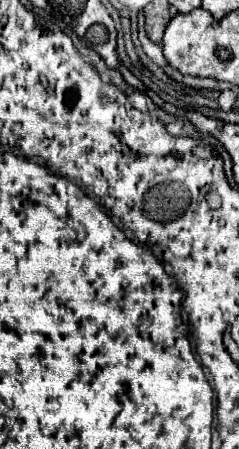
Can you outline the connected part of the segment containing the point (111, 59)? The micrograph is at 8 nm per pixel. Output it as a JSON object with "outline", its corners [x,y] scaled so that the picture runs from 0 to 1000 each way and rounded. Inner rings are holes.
{"outline":[[[469,94],[469,98],[452,98],[452,102],[410,102],[402,116],[435,129],[444,147],[502,147],[502,134],[494,134],[494,125],[485,125],[485,94]]]}

